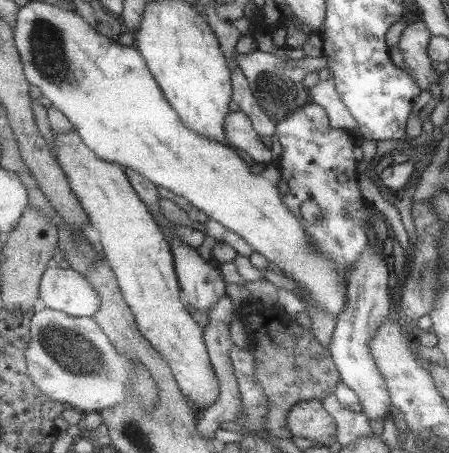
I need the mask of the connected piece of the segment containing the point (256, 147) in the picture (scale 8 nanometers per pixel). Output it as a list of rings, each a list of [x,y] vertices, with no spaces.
[[[239,110],[228,112],[222,130],[224,130],[224,136],[228,139],[229,144],[246,152],[256,163],[267,165],[273,162],[270,149],[262,145],[260,136],[252,129],[246,114],[242,114]]]

